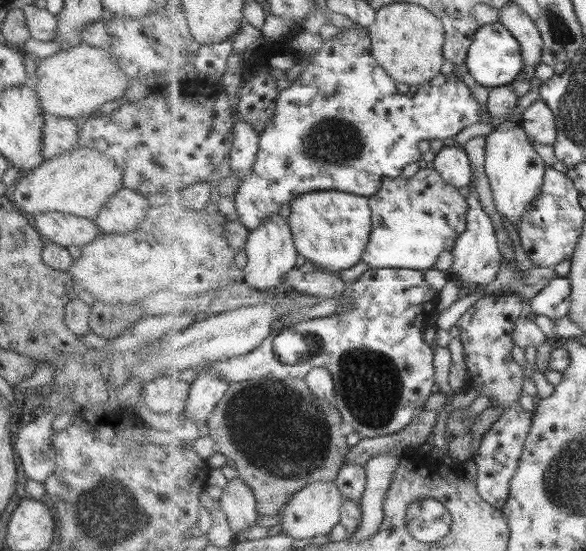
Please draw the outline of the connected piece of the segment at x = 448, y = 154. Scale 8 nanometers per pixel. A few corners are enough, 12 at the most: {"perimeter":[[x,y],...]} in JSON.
{"perimeter":[[444,146],[434,167],[457,189],[471,187],[474,176],[467,150]]}

